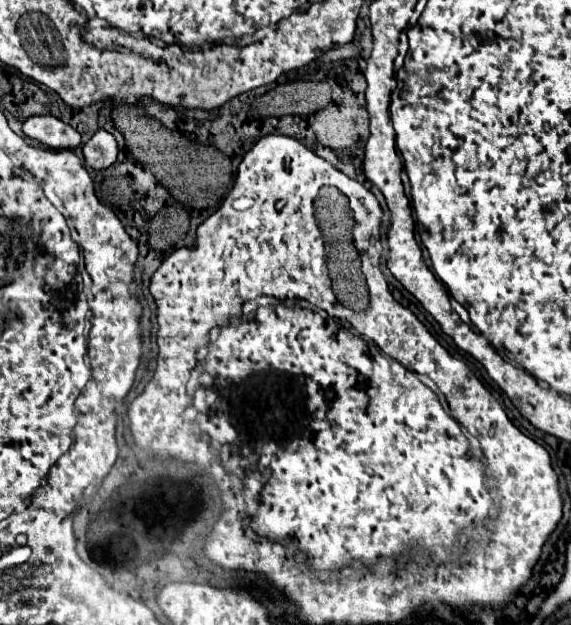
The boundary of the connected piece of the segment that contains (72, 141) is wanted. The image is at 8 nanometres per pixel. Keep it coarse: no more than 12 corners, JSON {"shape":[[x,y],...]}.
{"shape":[[35,115],[23,133],[49,149],[75,149],[81,135],[53,115]]}

